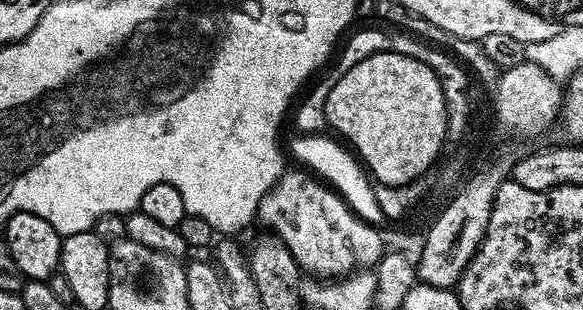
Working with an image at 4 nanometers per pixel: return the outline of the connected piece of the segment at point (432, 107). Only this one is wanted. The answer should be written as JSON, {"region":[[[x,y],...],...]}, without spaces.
{"region":[[[391,49],[374,53],[366,61],[358,61],[326,97],[325,117],[327,126],[337,131],[341,140],[352,142],[351,150],[362,160],[376,183],[400,187],[417,182],[432,167],[432,162],[446,147],[445,135],[448,127],[448,102],[444,98],[442,85],[430,65],[403,56]]]}

